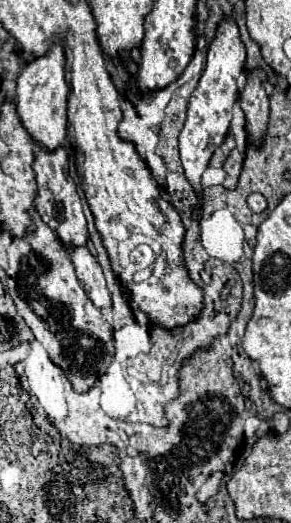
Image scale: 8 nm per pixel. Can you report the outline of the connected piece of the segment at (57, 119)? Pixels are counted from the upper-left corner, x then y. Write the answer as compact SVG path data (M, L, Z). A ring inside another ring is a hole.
M56 43L46 55L32 59L18 77L18 95L16 95L16 109L22 125L32 135L34 143L46 145L50 151L66 143L66 123L68 123L68 95L70 87L64 77L66 55L64 47Z

